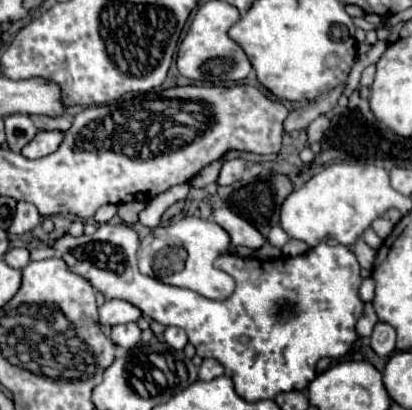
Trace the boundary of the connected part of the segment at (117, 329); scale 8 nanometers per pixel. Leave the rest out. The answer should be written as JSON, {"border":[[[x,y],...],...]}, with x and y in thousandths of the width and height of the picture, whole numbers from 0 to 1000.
{"border":[[[301,790],[301,795],[272,795],[267,824],[277,839],[296,849],[325,849],[340,834],[340,800],[330,790]]]}

